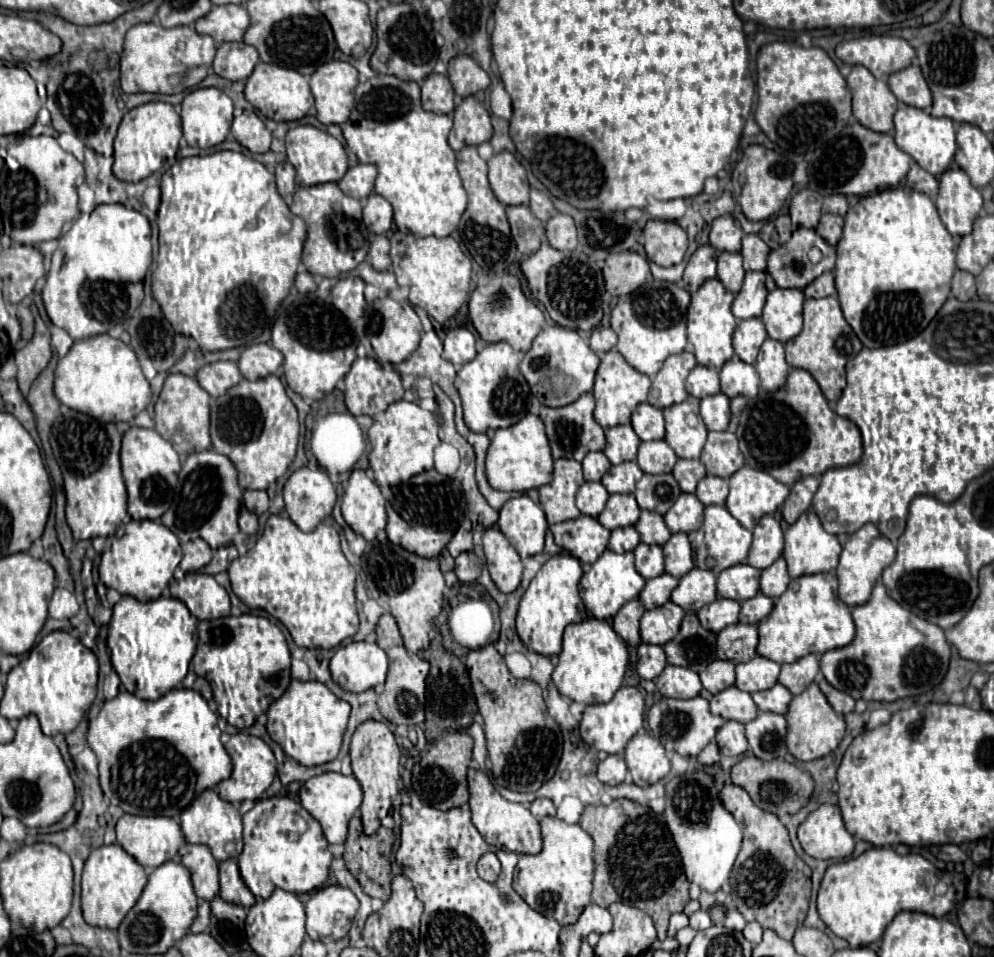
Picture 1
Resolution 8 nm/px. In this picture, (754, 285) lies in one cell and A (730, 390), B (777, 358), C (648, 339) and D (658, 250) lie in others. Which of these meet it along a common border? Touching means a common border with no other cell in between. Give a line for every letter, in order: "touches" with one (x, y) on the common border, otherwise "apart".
A: apart
B: apart
C: apart
D: apart

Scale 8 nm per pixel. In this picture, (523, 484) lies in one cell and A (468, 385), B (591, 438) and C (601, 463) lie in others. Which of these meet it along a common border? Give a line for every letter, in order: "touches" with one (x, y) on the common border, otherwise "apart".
A: touches (512, 424)
B: touches (546, 435)
C: apart

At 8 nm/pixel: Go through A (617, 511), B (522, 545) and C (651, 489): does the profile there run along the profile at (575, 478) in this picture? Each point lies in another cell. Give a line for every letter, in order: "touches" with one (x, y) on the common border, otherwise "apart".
A: apart
B: touches (544, 514)
C: apart

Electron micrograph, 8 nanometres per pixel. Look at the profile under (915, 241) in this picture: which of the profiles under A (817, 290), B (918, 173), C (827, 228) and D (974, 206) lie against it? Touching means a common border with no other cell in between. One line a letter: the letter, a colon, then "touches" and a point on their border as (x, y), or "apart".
A: touches (834, 283)
B: touches (920, 192)
C: touches (842, 230)
D: touches (943, 223)

